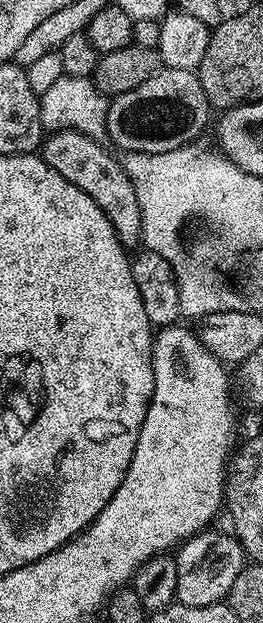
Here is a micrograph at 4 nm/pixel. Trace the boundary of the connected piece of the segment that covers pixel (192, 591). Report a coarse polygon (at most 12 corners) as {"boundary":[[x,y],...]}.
{"boundary":[[204,530],[177,549],[175,600],[222,604],[245,566],[230,531]]}

